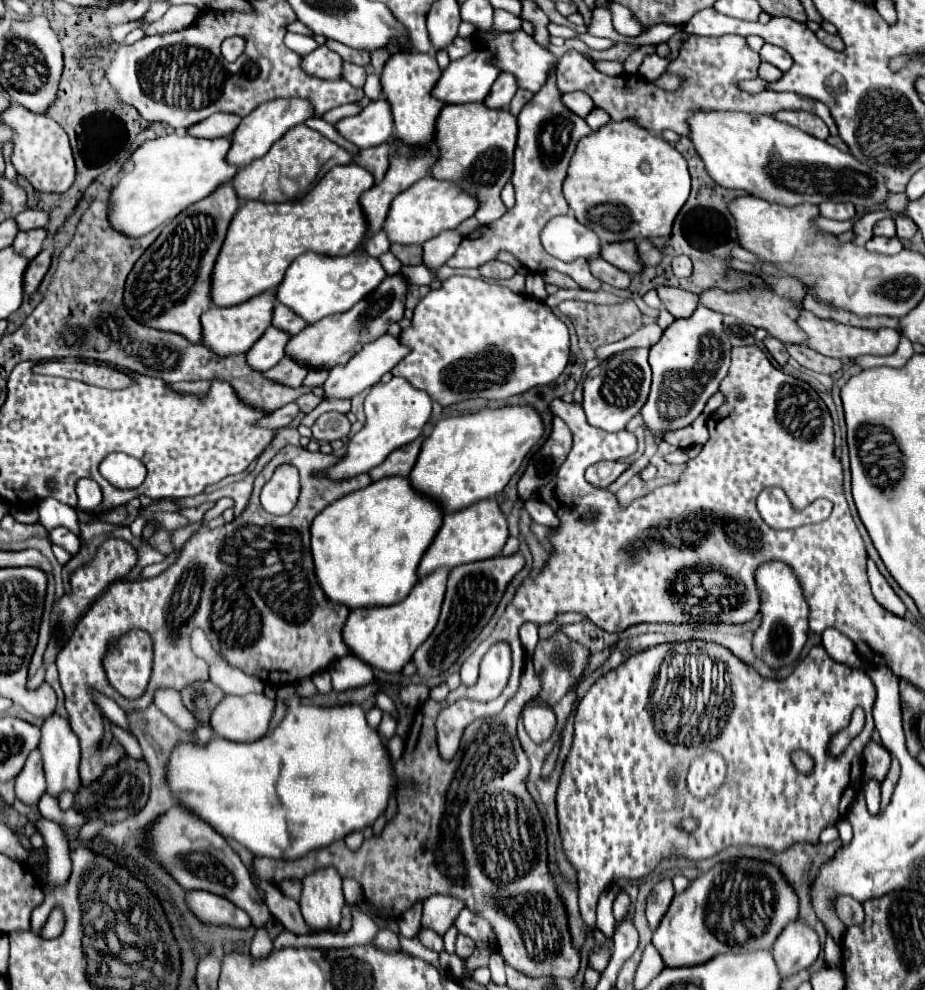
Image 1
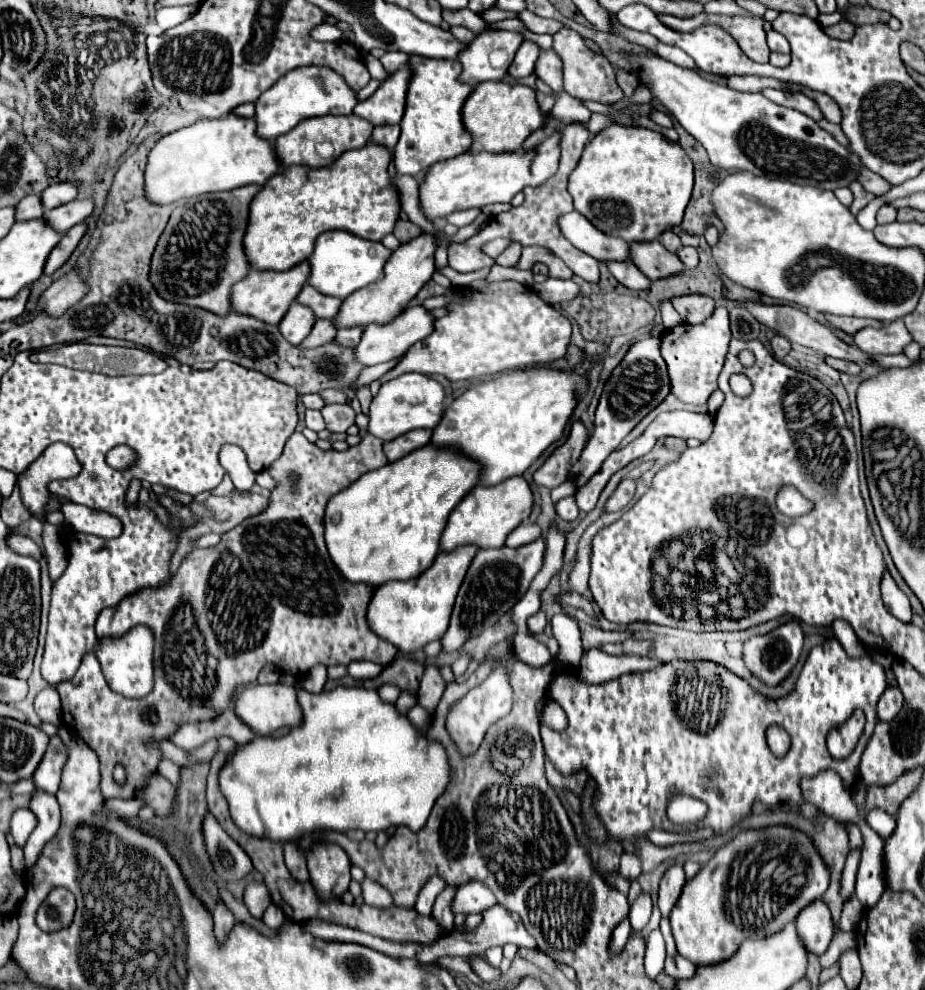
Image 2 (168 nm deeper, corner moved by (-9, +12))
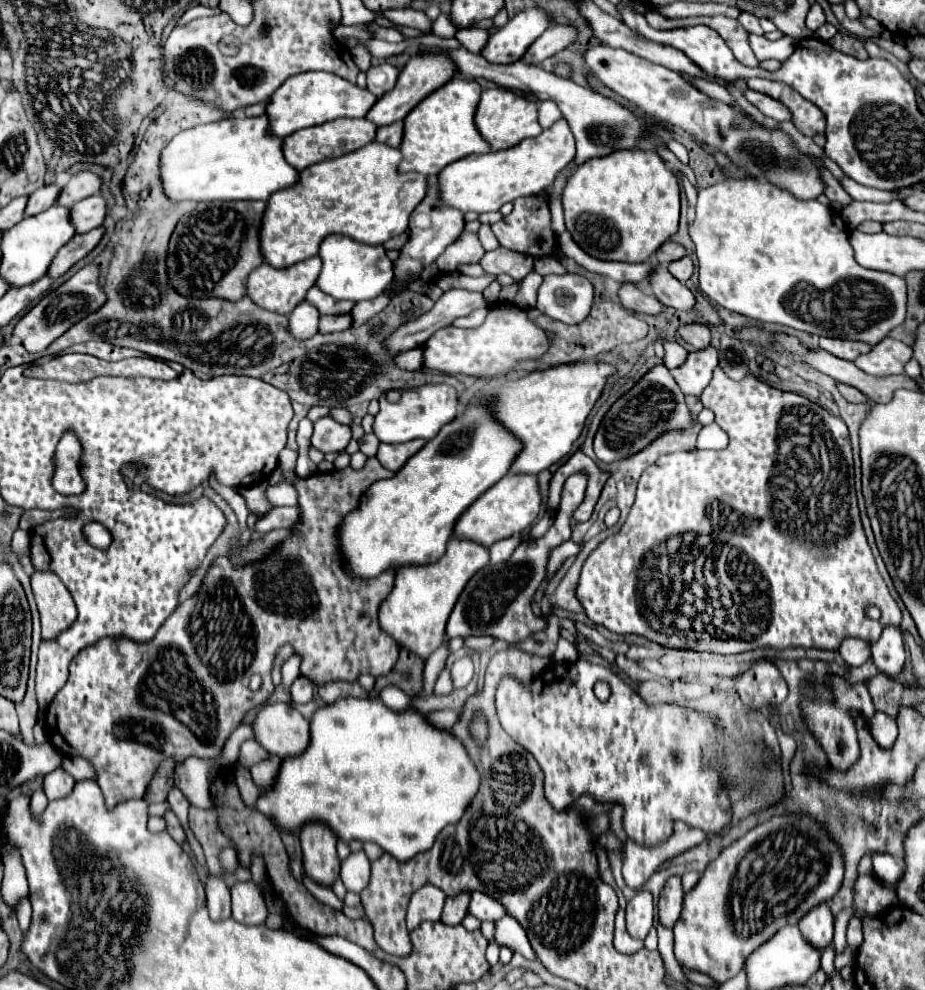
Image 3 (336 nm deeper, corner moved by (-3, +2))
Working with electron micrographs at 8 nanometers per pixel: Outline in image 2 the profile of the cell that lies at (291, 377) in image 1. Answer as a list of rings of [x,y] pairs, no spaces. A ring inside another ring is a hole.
[[[318,319],[312,333],[300,343],[300,347],[310,349],[310,347],[318,347],[324,345],[328,341],[332,341],[336,337],[336,329],[334,329],[334,321],[332,319]]]

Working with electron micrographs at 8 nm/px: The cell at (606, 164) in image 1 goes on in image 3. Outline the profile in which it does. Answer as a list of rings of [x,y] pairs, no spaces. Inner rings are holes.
[[[620,149],[600,159],[588,159],[568,177],[562,193],[566,229],[592,257],[608,261],[646,261],[678,231],[678,177],[654,151]]]

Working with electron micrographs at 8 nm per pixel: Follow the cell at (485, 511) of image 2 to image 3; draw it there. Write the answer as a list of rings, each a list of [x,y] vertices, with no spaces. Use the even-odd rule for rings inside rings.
[[[506,475],[490,487],[478,501],[474,501],[456,521],[454,535],[456,539],[468,539],[490,549],[496,541],[512,537],[524,531],[540,511],[540,491],[536,475]]]

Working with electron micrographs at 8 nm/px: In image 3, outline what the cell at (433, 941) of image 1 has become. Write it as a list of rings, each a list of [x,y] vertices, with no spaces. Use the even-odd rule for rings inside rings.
[[[460,893],[456,897],[446,897],[440,921],[446,923],[446,925],[460,925],[462,919],[466,917],[468,899],[470,899],[470,893]]]

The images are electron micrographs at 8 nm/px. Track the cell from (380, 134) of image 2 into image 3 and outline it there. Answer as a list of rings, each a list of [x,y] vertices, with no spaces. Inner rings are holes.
[[[392,123],[388,127],[380,127],[376,131],[376,139],[374,141],[396,149],[400,145],[400,141],[402,141],[402,123]]]

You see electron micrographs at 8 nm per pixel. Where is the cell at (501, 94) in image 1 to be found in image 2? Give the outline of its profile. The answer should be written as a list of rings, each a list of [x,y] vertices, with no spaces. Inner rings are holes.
[[[522,41],[508,73],[516,79],[522,79],[522,77],[528,77],[530,73],[534,73],[534,65],[536,65],[536,59],[540,55],[540,47],[534,43],[534,41]]]

